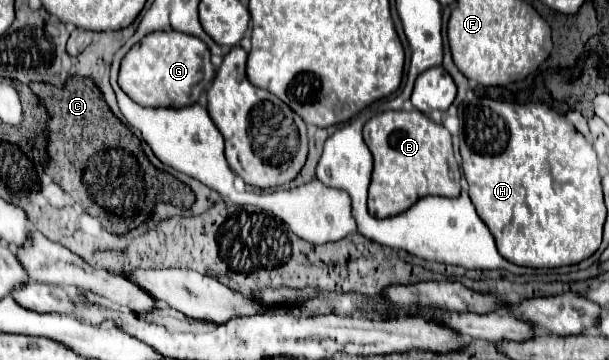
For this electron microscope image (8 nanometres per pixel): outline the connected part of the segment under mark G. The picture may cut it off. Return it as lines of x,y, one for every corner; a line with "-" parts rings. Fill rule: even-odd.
155,31
135,43
121,61
119,87
143,107
187,107
196,103
215,76
211,53
197,37
179,31

